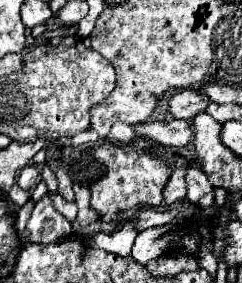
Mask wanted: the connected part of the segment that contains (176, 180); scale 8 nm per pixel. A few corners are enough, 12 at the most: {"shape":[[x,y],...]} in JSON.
{"shape":[[184,166],[172,170],[162,198],[172,204],[186,196]]}

